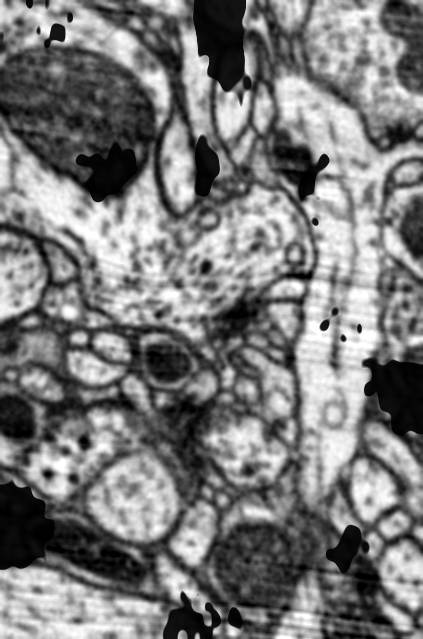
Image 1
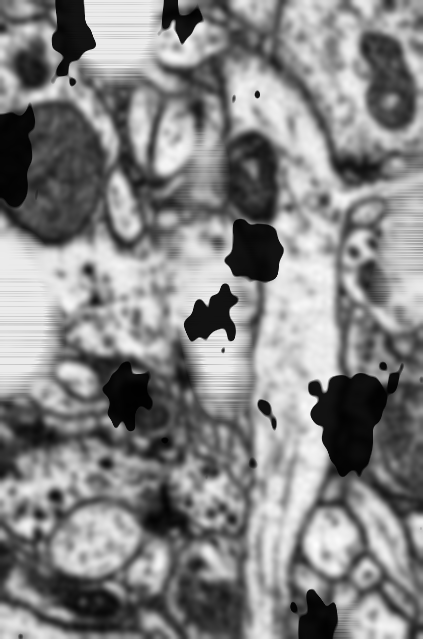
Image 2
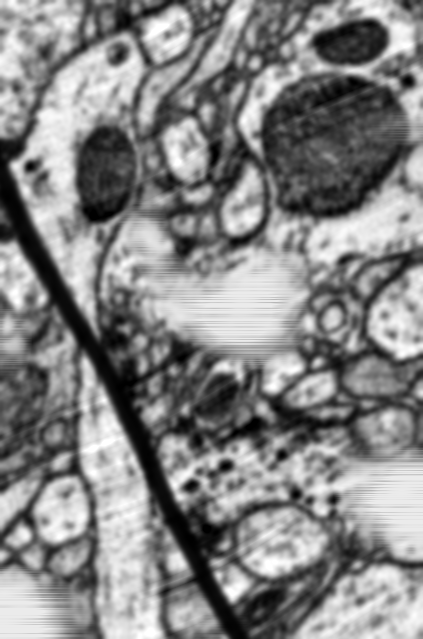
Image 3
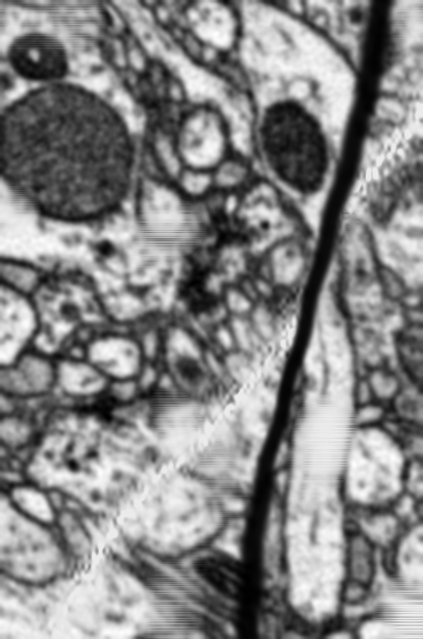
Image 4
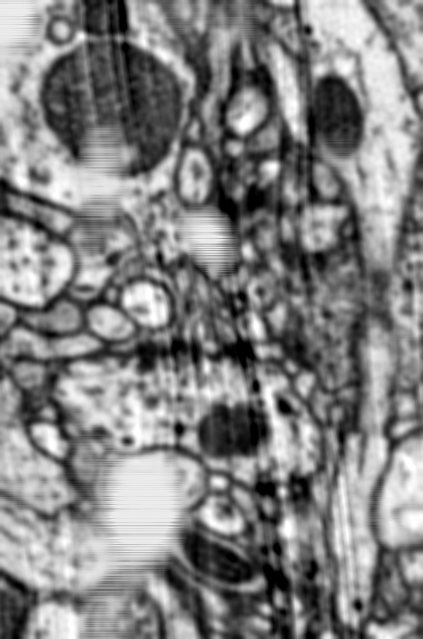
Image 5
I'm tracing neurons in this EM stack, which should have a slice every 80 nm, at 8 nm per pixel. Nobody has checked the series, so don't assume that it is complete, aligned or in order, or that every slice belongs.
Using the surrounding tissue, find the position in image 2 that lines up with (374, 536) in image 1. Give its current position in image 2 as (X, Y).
(339, 585)

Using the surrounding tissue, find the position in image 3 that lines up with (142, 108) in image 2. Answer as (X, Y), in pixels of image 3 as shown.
(207, 93)

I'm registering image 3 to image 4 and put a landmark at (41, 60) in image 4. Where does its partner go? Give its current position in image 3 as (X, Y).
(347, 47)

